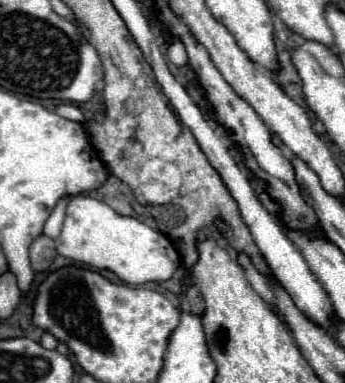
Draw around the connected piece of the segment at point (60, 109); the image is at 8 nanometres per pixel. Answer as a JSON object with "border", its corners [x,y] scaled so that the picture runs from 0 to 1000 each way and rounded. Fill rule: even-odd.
{"border":[[[180,269],[180,274],[168,274],[168,279],[162,279],[162,295],[168,295],[174,305],[186,305],[186,311],[243,321],[243,300],[238,300],[238,290],[232,290],[220,274],[209,274],[209,269]]]}

